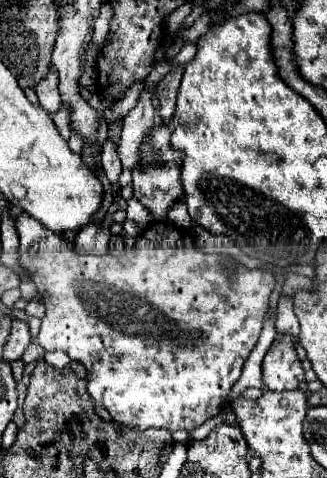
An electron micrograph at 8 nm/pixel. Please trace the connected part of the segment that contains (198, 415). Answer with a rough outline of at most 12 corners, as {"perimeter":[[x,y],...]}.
{"perimeter":[[28,214],[36,338],[114,422],[194,430],[272,272],[152,222],[104,258]]}

